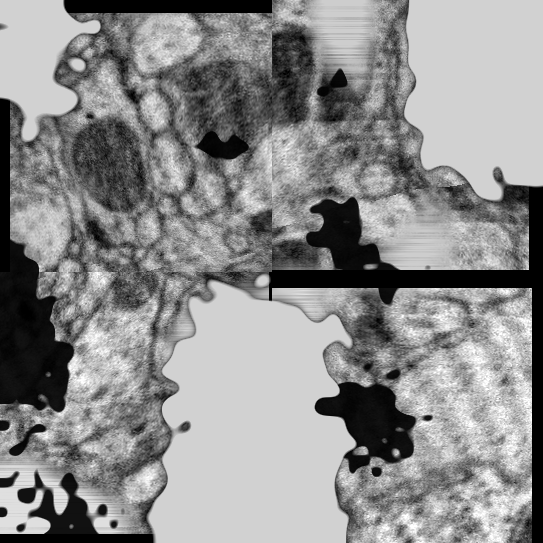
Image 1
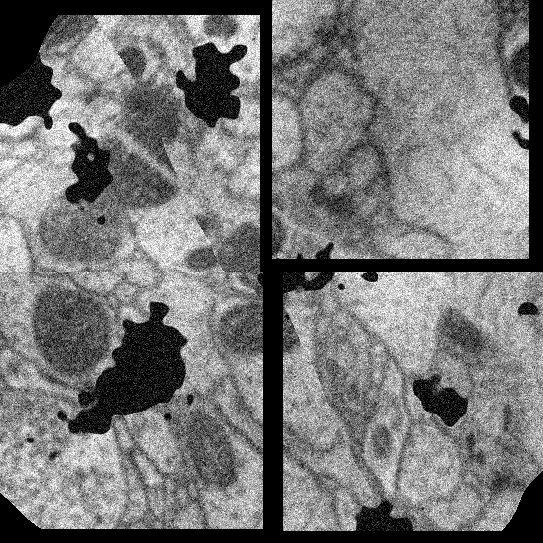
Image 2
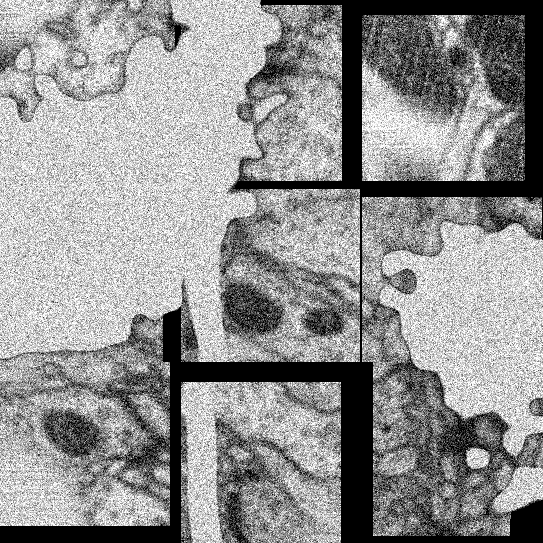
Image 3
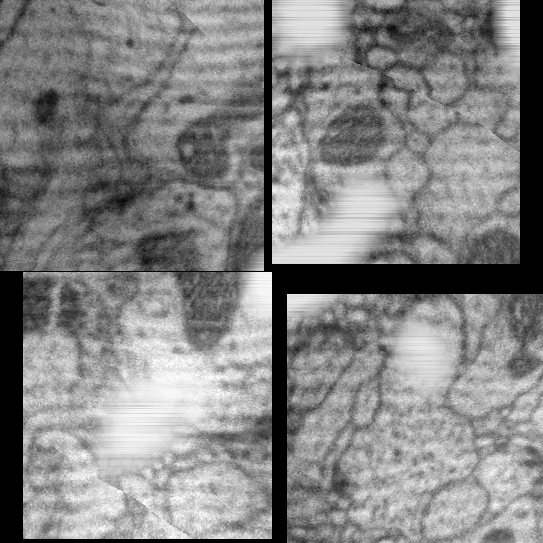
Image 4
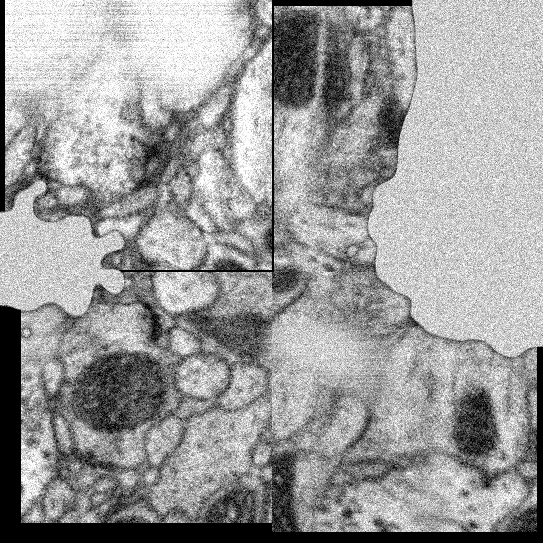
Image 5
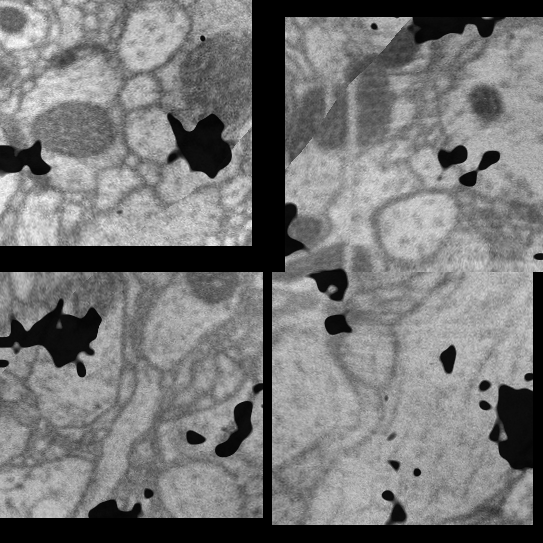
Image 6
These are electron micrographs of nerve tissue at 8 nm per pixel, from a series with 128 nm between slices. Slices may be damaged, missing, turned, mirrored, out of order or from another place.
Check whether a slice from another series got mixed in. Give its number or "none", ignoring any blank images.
none

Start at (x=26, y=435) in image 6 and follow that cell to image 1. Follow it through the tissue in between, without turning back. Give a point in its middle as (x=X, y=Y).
(x=1, y=435)

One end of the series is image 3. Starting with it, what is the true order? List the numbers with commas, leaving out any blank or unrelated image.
3, 4, 5, 1, 2, 6

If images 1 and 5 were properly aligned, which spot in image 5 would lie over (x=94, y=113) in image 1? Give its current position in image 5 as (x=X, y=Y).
(x=115, y=347)

